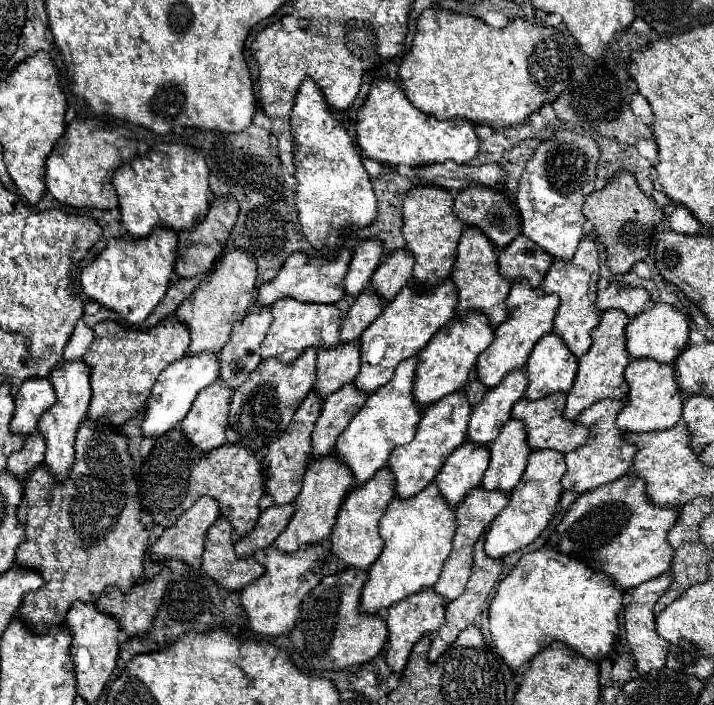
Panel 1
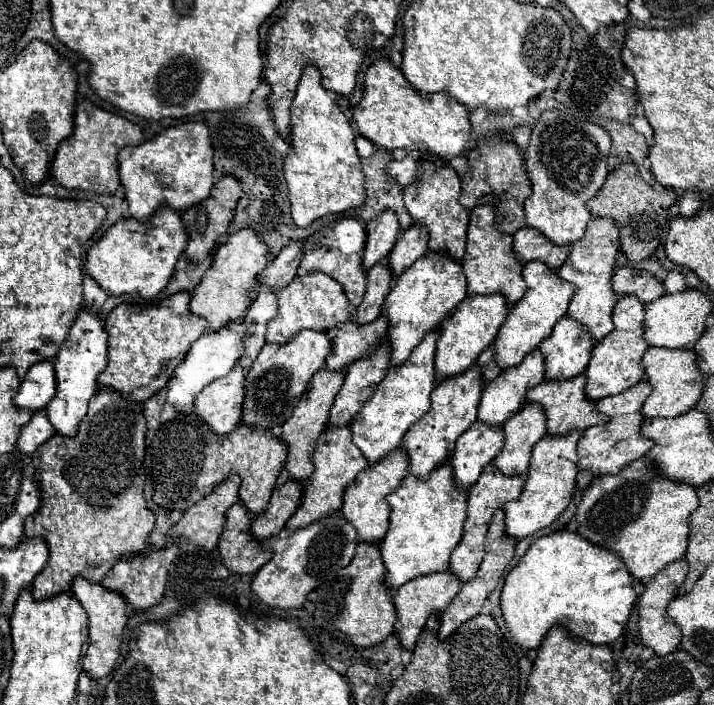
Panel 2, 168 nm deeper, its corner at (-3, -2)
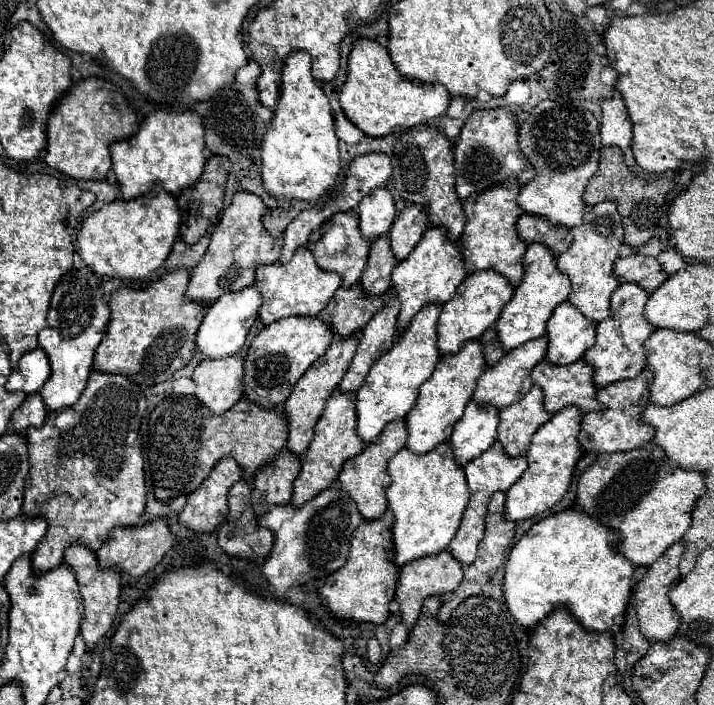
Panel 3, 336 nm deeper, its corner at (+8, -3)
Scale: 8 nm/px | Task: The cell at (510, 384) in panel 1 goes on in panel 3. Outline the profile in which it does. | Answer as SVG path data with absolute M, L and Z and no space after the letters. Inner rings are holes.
M538 337L534 341L524 343L522 347L512 349L510 353L506 353L498 363L494 363L492 367L488 367L484 371L484 375L478 379L478 385L476 385L476 391L474 391L474 397L472 399L478 405L490 405L490 407L494 407L498 411L504 409L504 407L508 407L508 405L512 405L512 403L516 403L532 387L530 371L536 367L536 363L540 363L544 359L546 347L548 347L546 337Z

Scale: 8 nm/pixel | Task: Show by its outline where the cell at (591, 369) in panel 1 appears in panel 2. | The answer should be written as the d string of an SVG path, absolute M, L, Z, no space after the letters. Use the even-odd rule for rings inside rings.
M623 296L613 308L613 324L615 328L595 344L591 352L591 362L585 370L587 386L585 392L591 400L601 400L605 396L619 394L645 378L645 368L641 356L647 350L647 342L643 338L645 330L645 304L637 296Z

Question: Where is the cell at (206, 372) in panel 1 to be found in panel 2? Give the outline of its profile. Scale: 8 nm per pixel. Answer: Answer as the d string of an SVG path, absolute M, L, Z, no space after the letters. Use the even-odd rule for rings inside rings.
M243 320L229 322L223 326L223 330L217 332L205 332L189 350L183 364L175 370L175 376L167 384L167 402L173 402L179 410L191 410L193 398L215 378L227 376L229 370L237 364L237 360L243 356L243 338L247 334L247 328L243 326Z

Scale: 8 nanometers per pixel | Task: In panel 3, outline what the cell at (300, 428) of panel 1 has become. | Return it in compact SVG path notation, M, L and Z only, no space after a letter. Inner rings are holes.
M356 337L344 339L344 341L334 341L328 347L328 351L300 377L300 381L292 389L290 397L284 403L284 415L286 415L286 421L288 421L288 445L286 445L286 449L290 453L294 453L294 455L306 453L306 449L312 441L312 435L314 435L314 425L316 425L318 417L322 415L322 411L326 407L326 399L332 395L332 391L342 381L342 377L344 377L350 361L354 357L356 345L358 345Z

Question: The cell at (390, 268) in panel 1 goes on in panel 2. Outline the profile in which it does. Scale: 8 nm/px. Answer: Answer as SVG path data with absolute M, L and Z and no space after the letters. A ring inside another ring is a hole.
M411 224L407 230L401 232L399 240L395 242L395 246L387 258L387 264L391 266L395 276L403 274L419 256L427 254L427 250L429 250L427 240L429 240L427 228L423 228L419 224Z

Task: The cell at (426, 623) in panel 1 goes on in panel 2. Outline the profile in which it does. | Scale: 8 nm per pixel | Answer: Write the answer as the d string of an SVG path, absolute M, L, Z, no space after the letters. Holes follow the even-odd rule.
M445 570L445 572L435 572L435 574L425 574L423 578L415 578L407 584L403 584L397 592L395 592L395 606L397 606L397 618L399 618L399 640L401 640L401 646L407 648L407 650L413 650L415 648L415 642L417 642L417 636L421 634L427 618L431 616L431 612L441 612L445 610L451 600L455 598L455 594L459 592L461 588L461 582L459 578L455 578L455 574L451 570Z

